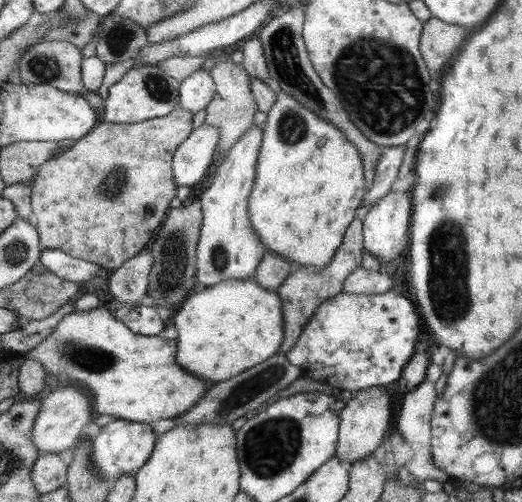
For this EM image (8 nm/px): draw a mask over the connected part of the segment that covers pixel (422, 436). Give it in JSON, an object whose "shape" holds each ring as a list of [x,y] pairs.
{"shape":[[[426,378],[418,386],[415,386],[410,392],[405,394],[396,430],[402,435],[403,440],[405,440],[406,444],[410,445],[410,448],[414,452],[412,459],[403,468],[420,482],[433,479],[439,483],[446,483],[450,481],[448,475],[444,471],[440,471],[440,469],[434,467],[434,459],[432,459],[431,416],[436,401],[436,385]]]}

